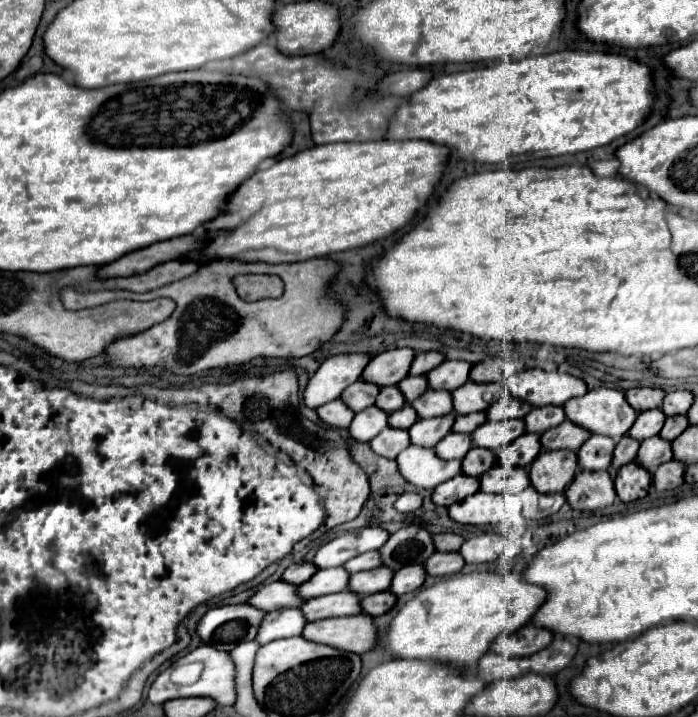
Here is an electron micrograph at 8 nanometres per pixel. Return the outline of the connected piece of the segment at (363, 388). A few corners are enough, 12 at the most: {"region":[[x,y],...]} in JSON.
{"region":[[359,379],[341,393],[357,413],[375,403],[379,387]]}

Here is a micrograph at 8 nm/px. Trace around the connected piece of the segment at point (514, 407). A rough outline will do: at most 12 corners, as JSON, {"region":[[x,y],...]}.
{"region":[[501,395],[487,409],[489,421],[523,419],[531,405]]}

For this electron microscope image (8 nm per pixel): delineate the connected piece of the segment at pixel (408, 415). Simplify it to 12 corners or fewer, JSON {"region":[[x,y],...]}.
{"region":[[411,405],[389,415],[389,425],[409,429],[417,421]]}

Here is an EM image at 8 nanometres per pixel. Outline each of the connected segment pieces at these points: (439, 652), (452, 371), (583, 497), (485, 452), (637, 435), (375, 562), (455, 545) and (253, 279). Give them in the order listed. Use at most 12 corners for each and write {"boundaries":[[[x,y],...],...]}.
{"boundaries":[[[457,573],[419,591],[387,635],[399,659],[475,667],[547,589]],[[443,361],[427,375],[431,389],[453,391],[469,381],[471,363]],[[579,471],[565,491],[573,509],[615,501],[607,471]],[[473,447],[463,473],[479,477],[497,463],[491,449]],[[661,409],[637,415],[629,435],[637,441],[659,435],[665,423]],[[367,551],[345,563],[347,571],[375,569],[381,563],[379,551]],[[455,533],[433,537],[437,551],[457,551],[463,537]],[[237,275],[233,285],[241,299],[279,297],[277,275]]]}

